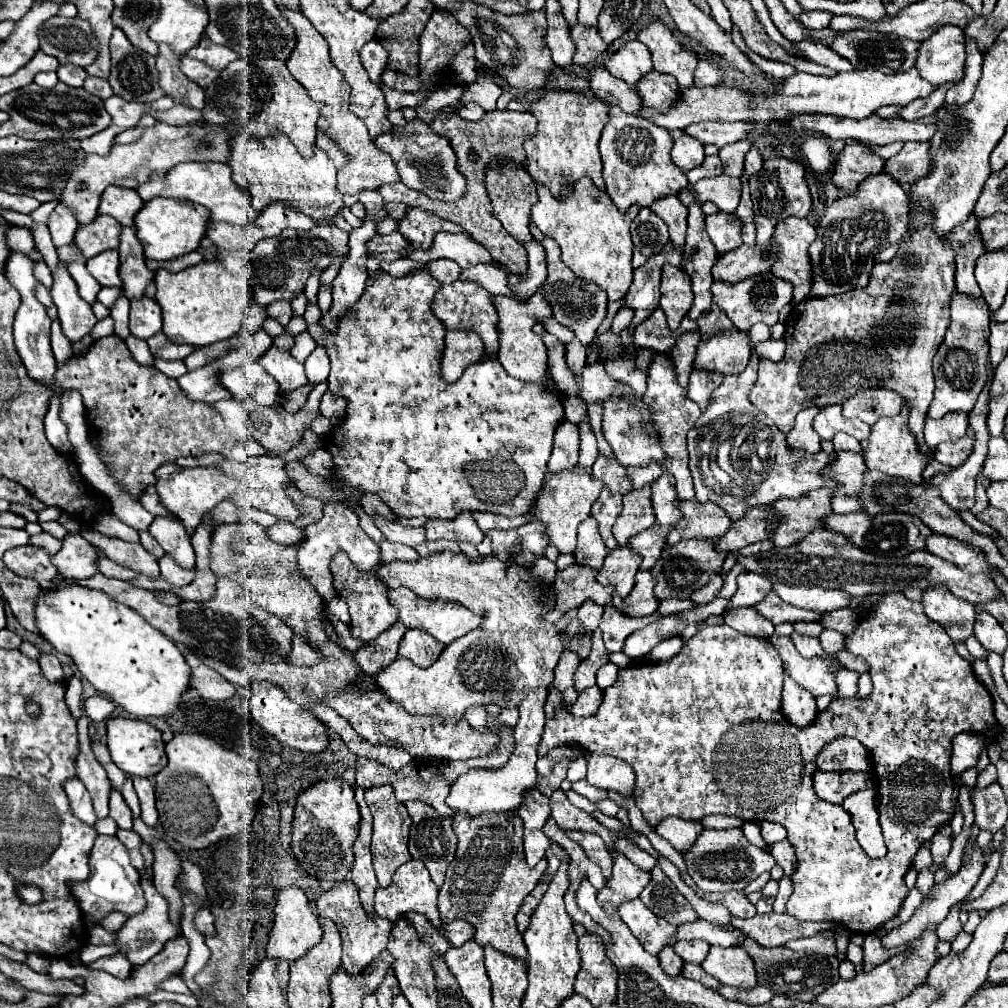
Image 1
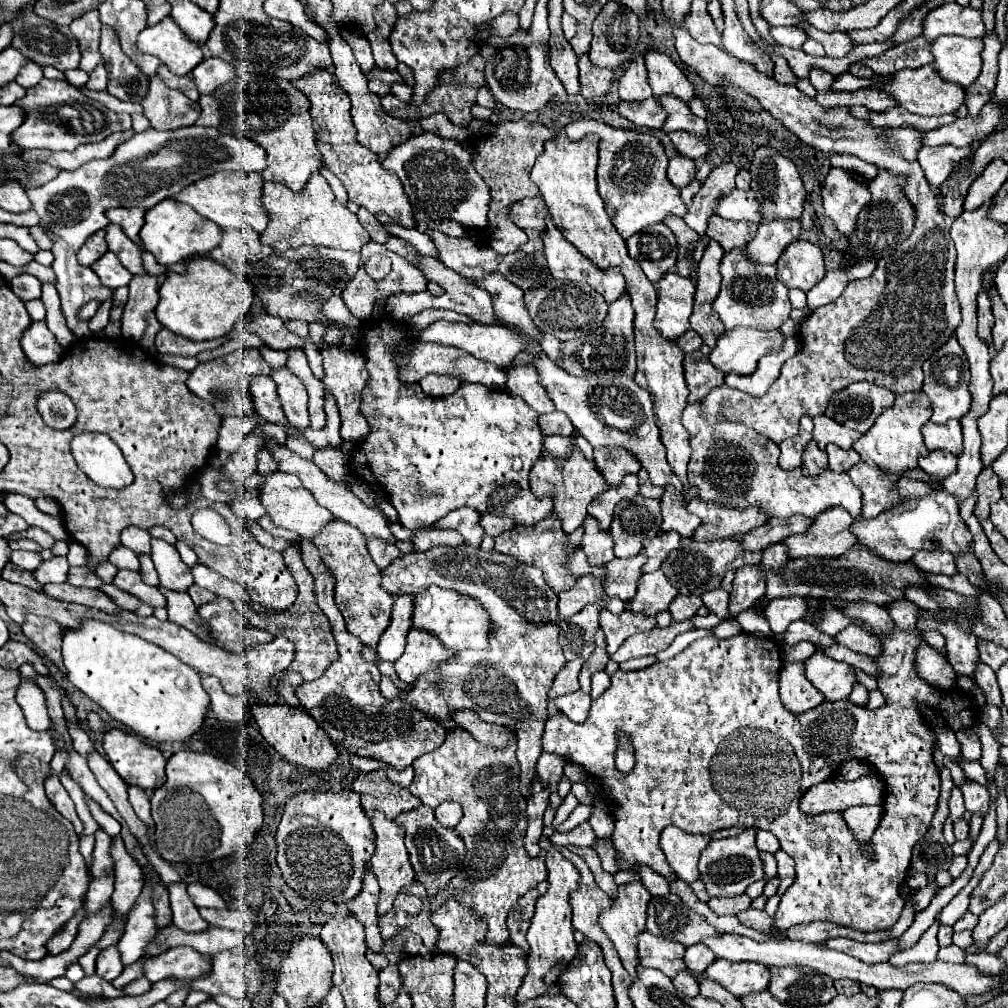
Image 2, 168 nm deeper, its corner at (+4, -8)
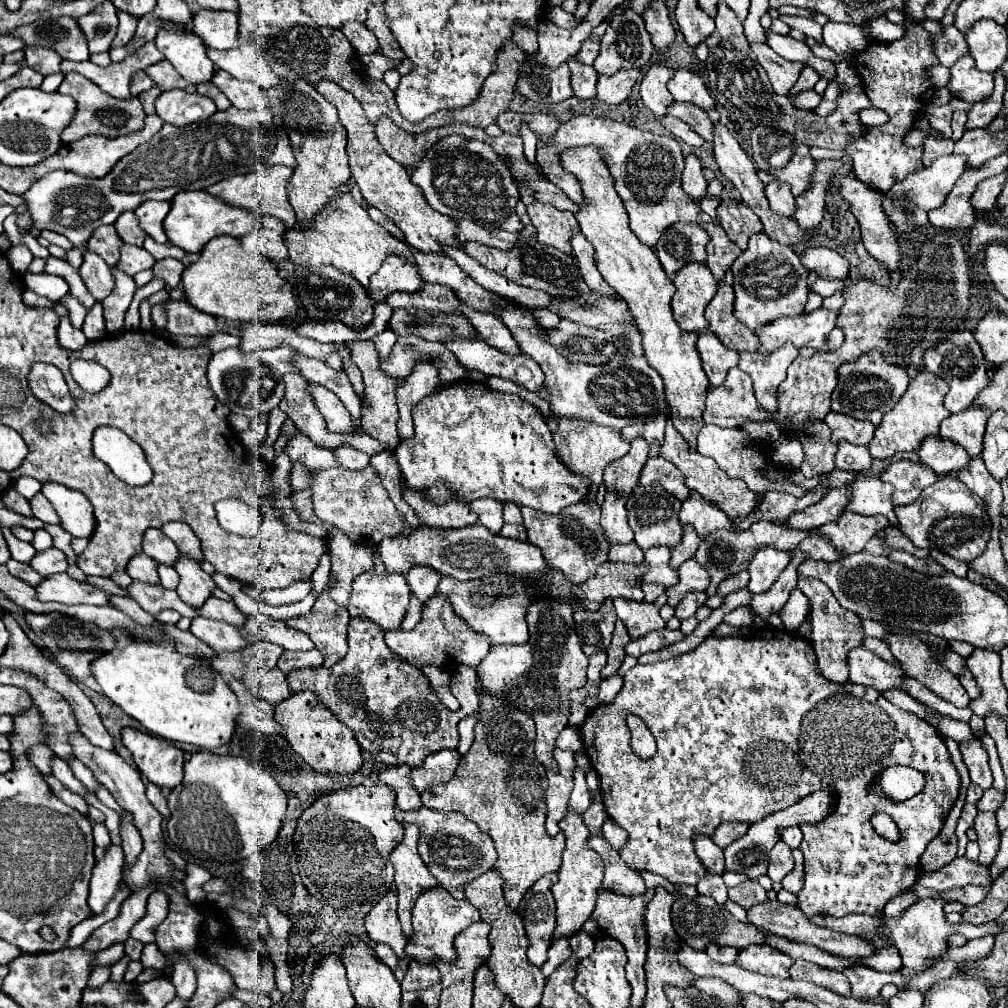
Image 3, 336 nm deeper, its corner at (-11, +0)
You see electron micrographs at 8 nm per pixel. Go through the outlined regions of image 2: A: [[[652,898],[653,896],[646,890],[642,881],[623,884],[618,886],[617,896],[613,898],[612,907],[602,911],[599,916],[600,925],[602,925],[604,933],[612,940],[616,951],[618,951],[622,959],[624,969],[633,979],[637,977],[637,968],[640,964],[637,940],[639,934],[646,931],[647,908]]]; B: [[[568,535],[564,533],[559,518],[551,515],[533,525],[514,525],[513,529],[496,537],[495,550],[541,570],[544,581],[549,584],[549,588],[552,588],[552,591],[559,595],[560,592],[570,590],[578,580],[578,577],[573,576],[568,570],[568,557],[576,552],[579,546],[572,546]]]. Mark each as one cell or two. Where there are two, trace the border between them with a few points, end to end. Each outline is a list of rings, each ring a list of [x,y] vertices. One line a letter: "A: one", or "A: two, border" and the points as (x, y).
A: one
B: one

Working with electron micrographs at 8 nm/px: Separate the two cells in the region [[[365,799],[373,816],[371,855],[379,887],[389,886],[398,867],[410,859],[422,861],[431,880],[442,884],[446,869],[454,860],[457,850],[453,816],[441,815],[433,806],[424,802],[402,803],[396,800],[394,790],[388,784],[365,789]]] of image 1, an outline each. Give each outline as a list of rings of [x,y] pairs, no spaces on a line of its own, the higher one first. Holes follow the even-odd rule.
[[[388,784],[365,789],[365,799],[373,816],[371,837],[373,868],[379,887],[386,887],[392,883],[394,873],[398,867],[412,859],[410,851],[408,851],[412,819],[405,803],[396,800],[394,790]]]
[[[420,801],[405,802],[406,808],[412,819],[409,831],[408,851],[412,859],[418,859],[426,865],[431,880],[442,884],[448,865],[455,858],[457,850],[457,836],[453,829],[453,816],[439,814],[438,811]]]

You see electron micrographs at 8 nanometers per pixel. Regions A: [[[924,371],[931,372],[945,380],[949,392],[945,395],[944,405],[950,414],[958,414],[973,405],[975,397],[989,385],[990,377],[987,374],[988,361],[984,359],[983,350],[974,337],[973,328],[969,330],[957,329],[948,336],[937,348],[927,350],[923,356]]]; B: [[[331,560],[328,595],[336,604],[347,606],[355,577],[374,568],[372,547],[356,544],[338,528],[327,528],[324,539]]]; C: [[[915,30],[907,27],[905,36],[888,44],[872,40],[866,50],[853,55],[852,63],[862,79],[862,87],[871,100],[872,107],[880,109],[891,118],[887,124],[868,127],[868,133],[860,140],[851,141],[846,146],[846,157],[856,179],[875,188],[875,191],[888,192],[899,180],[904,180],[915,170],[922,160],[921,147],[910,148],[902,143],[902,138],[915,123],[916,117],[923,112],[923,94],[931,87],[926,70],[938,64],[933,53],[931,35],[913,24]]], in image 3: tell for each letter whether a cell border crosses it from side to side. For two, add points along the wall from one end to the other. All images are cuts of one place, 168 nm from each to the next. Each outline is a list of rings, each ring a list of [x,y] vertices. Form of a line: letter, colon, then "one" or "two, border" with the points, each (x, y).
A: one
B: one
C: one

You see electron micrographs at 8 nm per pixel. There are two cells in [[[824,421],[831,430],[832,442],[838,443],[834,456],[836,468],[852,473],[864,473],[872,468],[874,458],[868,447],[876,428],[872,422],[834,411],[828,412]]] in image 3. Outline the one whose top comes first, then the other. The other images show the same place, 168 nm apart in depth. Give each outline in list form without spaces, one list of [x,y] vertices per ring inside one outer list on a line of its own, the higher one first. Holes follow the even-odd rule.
[[[828,412],[824,418],[831,430],[833,443],[847,441],[851,444],[866,446],[874,436],[875,426],[869,420],[856,420],[838,412]]]
[[[842,441],[838,443],[838,449],[834,456],[835,467],[839,470],[864,473],[873,462],[868,445],[860,446]]]

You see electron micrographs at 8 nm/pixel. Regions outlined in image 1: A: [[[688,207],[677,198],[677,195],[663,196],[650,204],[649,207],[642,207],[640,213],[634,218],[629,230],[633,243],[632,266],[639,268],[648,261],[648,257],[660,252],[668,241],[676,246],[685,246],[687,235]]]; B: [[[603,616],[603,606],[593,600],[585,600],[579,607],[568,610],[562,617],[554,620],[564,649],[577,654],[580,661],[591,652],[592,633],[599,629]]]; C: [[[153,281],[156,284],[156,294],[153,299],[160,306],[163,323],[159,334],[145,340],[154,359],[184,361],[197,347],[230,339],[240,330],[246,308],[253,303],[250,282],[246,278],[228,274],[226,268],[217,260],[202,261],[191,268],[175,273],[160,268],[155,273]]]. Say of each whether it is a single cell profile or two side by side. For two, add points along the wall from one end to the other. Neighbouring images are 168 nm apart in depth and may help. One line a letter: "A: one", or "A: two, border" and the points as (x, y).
A: two, border (649, 207), (665, 223), (670, 240)
B: one
C: two, border (160, 331), (174, 343), (189, 344), (195, 348)

